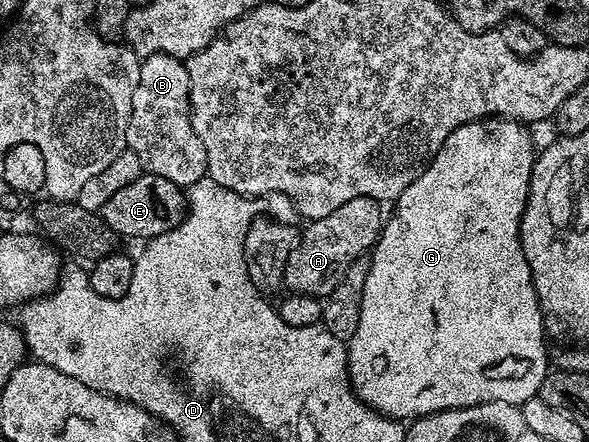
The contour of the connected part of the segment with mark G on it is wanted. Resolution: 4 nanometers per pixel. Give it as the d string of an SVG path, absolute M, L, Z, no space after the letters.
M486 119L467 123L451 135L439 147L439 151L431 159L431 163L397 196L392 206L393 218L384 222L381 235L371 250L367 283L363 283L363 303L359 315L359 327L355 327L355 335L349 338L349 382L353 384L353 392L364 405L370 405L376 413L402 423L412 423L419 417L432 413L442 413L448 409L466 409L483 403L507 403L520 407L527 399L537 396L545 374L551 369L551 353L545 350L546 318L541 312L541 304L533 286L531 267L523 255L521 246L521 216L527 203L531 171L535 160L533 137L520 121L508 119Z

